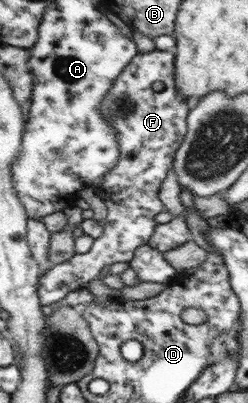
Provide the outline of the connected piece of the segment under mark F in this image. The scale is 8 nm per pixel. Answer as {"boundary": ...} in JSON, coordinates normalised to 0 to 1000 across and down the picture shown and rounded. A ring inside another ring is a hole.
{"boundary":[[[613,124],[589,132],[556,132],[476,189],[452,218],[407,253],[407,275],[419,293],[460,310],[476,340],[476,407],[419,434],[419,452],[395,467],[403,491],[427,504],[435,531],[423,541],[419,576],[387,593],[355,625],[306,628],[282,645],[226,658],[157,690],[153,730],[169,757],[210,754],[319,715],[347,707],[399,685],[403,670],[435,655],[468,650],[520,650],[540,635],[540,623],[573,608],[589,608],[621,576],[633,551],[625,536],[665,519],[661,504],[641,494],[641,471],[653,449],[673,439],[681,417],[694,414],[710,372],[738,357],[754,330],[754,283],[774,258],[730,243],[722,218],[706,201],[706,129],[702,124]],[[621,203],[653,203],[661,221],[629,228],[613,221]]]}

